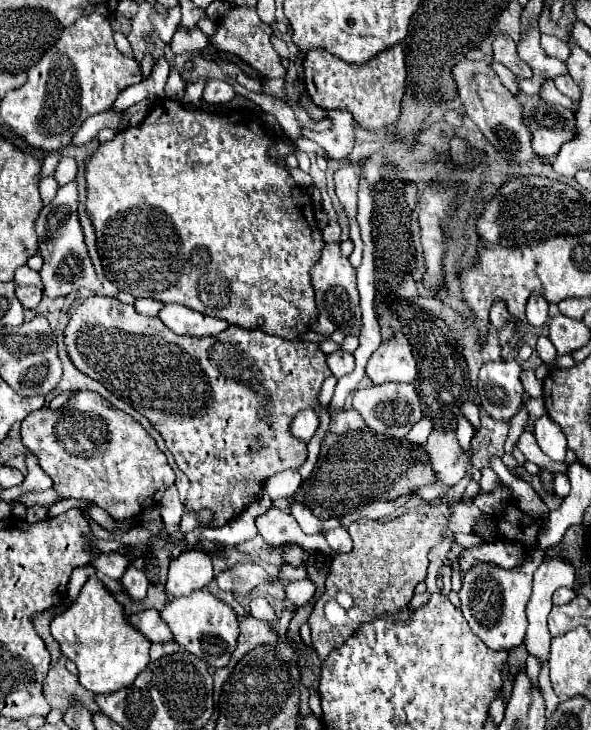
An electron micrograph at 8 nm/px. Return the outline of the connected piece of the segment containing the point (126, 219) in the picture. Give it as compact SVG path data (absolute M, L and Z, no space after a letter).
M170 98L154 100L148 116L136 128L126 128L116 134L116 138L108 144L100 144L90 164L86 166L86 184L88 184L88 200L86 208L90 220L96 228L98 252L104 264L104 272L108 280L120 288L120 292L130 292L136 298L154 298L164 304L176 302L188 306L196 312L222 318L228 324L236 324L248 330L262 330L270 336L278 336L284 340L298 340L302 334L312 332L312 324L318 320L318 308L314 300L314 288L310 280L310 270L320 260L322 250L326 246L322 238L322 230L314 218L314 202L312 198L292 180L288 168L274 156L270 156L270 148L276 136L264 127L255 114L235 111L231 115L221 115L186 108L182 102Z

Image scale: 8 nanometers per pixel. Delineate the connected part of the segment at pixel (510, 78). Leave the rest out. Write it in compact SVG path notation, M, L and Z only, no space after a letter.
M492 62L492 70L498 74L498 78L500 78L500 82L504 84L504 86L508 86L514 94L518 94L518 88L516 88L516 76L506 68L506 66L502 66L502 64L498 64L498 62Z

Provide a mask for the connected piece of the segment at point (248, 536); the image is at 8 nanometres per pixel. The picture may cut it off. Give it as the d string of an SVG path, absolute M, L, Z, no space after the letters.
M264 490L254 504L250 504L236 520L228 522L226 526L222 526L222 528L218 528L218 530L196 528L194 532L188 532L188 534L186 534L188 548L198 546L198 540L200 540L200 538L206 538L206 540L210 540L210 542L224 542L224 544L240 544L240 542L252 540L252 538L258 534L258 530L256 530L256 526L254 526L256 516L260 516L262 512L266 512L270 506L272 506L272 500L270 500L268 492Z

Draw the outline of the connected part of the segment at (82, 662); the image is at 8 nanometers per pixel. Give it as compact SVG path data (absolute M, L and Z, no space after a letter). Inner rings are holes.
M96 576L82 586L78 600L52 620L52 636L60 644L62 654L78 666L80 684L94 694L110 694L130 686L140 672L146 670L152 642L130 624L124 606Z

